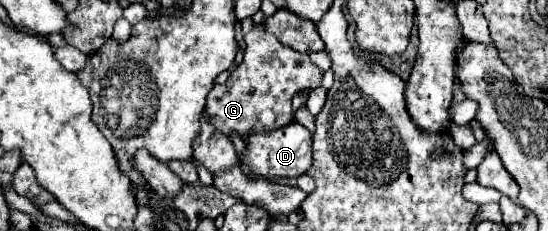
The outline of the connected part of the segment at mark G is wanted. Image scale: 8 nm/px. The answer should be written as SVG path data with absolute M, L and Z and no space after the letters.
M256 25L250 33L244 37L246 49L244 49L244 61L238 65L228 81L224 85L216 85L206 99L206 111L210 115L210 123L228 135L230 131L238 131L242 137L246 137L252 131L272 131L280 129L292 123L292 97L298 89L316 89L320 87L324 71L320 71L308 55L302 55L298 51L292 51L290 47L284 47L272 33L264 29L264 25Z

